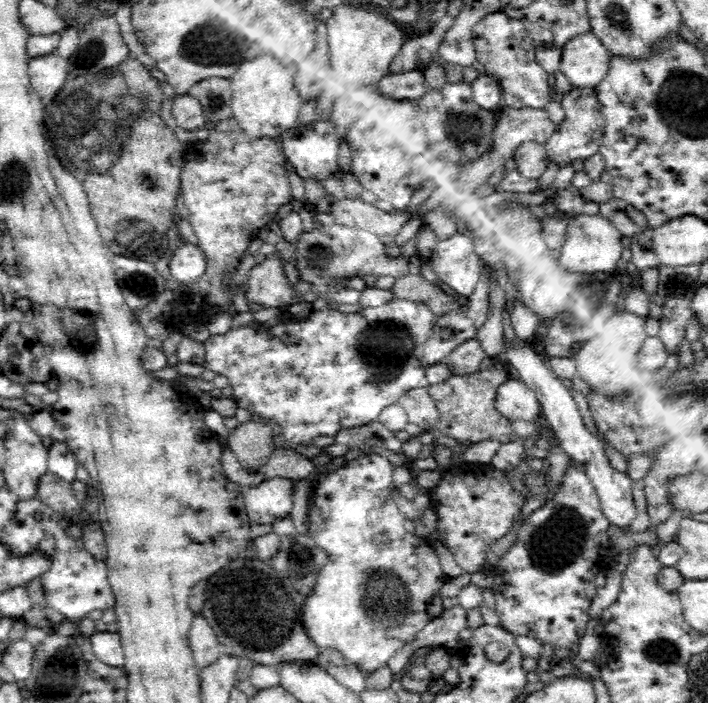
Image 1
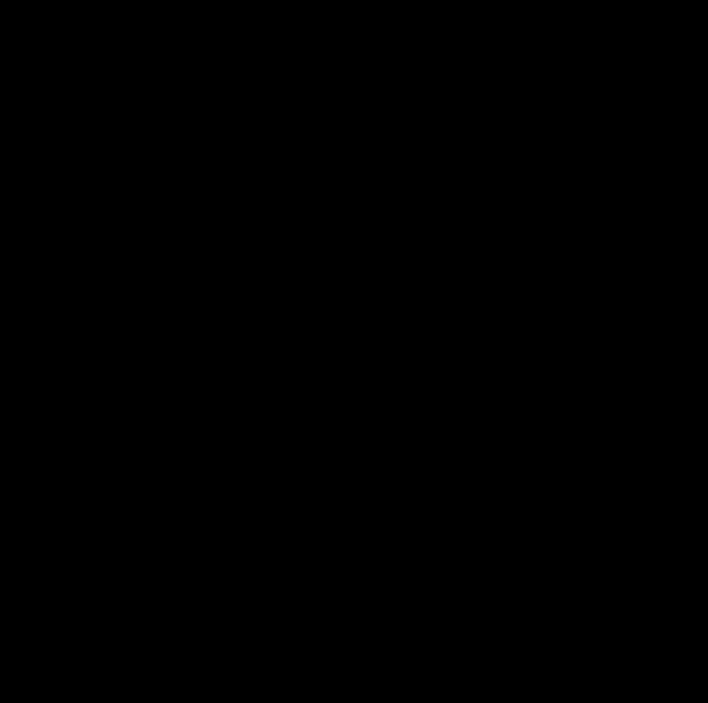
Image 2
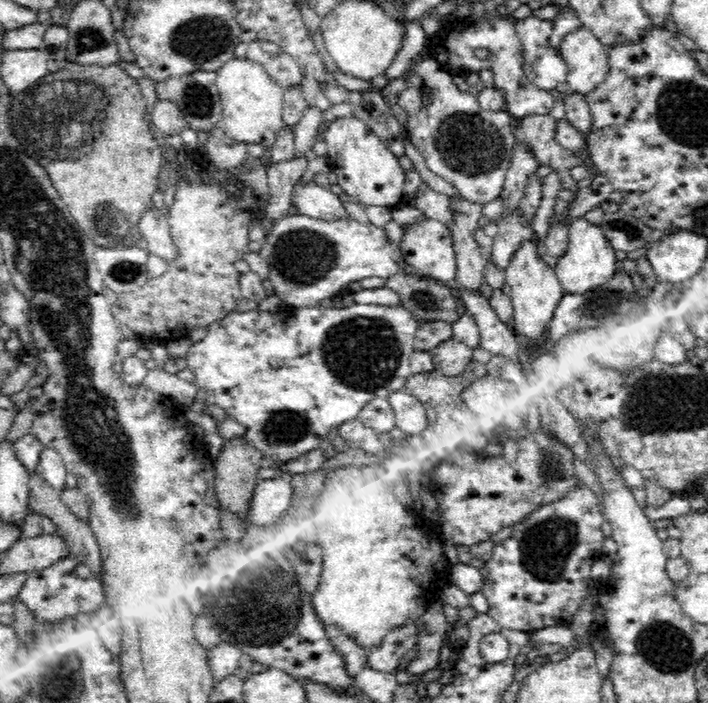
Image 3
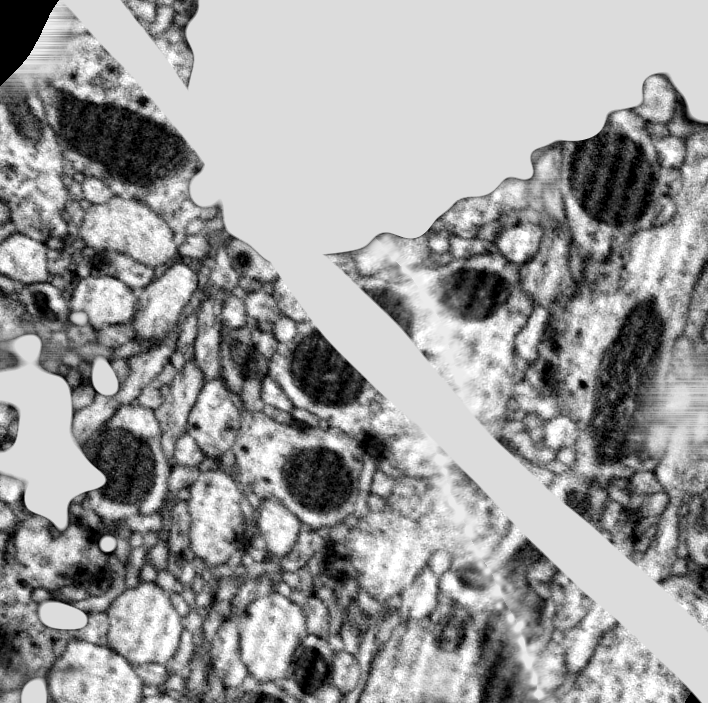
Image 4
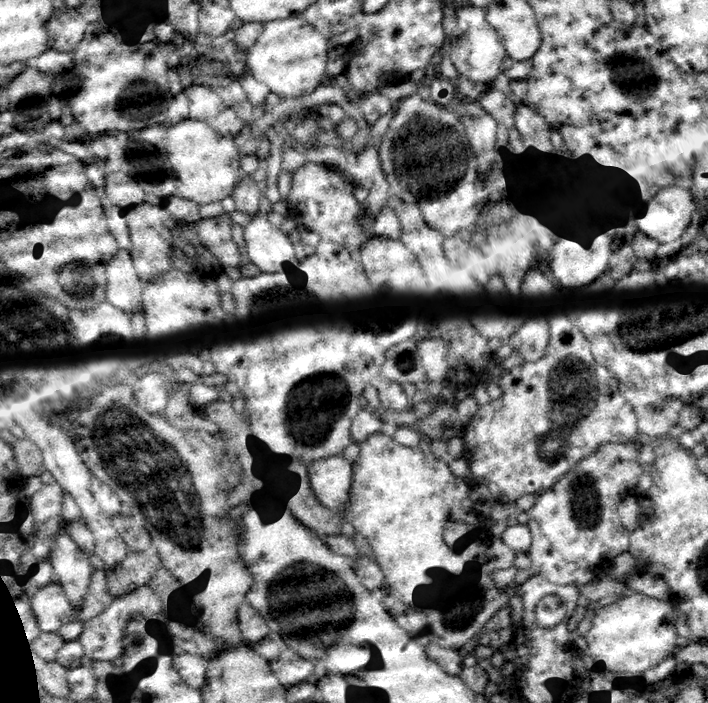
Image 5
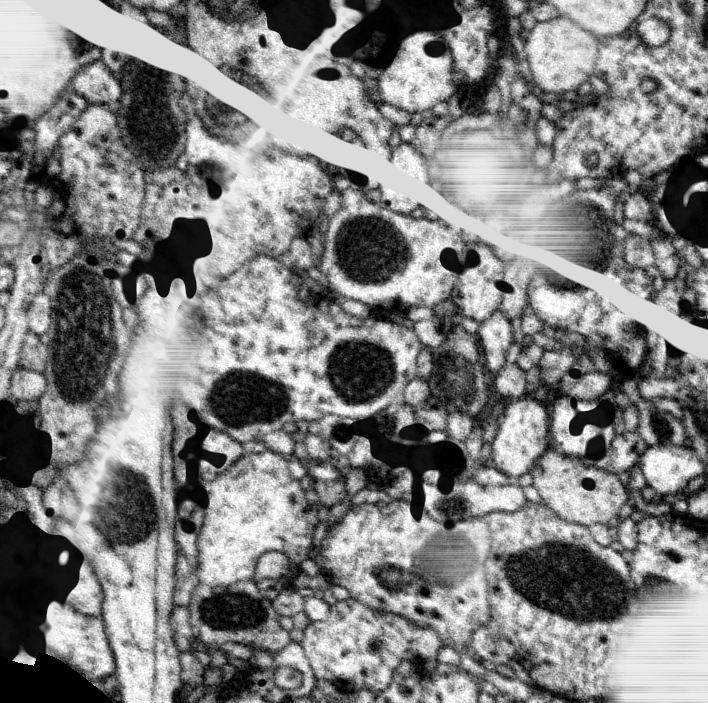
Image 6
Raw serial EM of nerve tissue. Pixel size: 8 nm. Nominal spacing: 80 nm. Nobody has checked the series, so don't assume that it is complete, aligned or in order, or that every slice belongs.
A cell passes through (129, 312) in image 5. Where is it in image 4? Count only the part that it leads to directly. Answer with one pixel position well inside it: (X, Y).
(419, 598)

